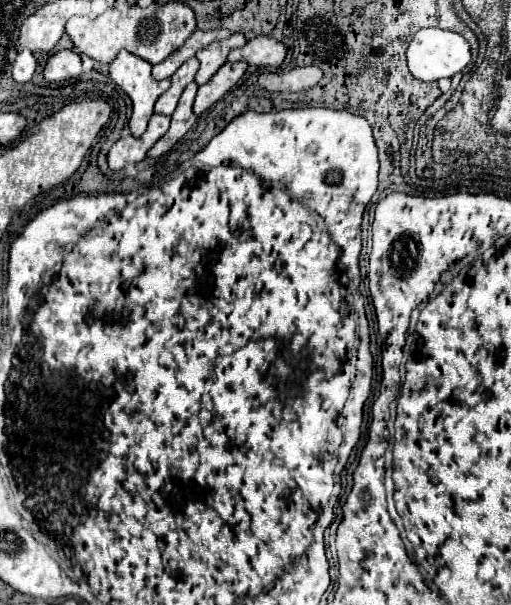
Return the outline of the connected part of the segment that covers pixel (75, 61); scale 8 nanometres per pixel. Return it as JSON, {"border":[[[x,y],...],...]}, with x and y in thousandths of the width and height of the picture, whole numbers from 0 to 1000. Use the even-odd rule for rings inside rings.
{"border":[[[114,84],[102,91],[86,111],[86,131],[94,137],[137,134],[160,124],[160,98],[145,84]]]}

